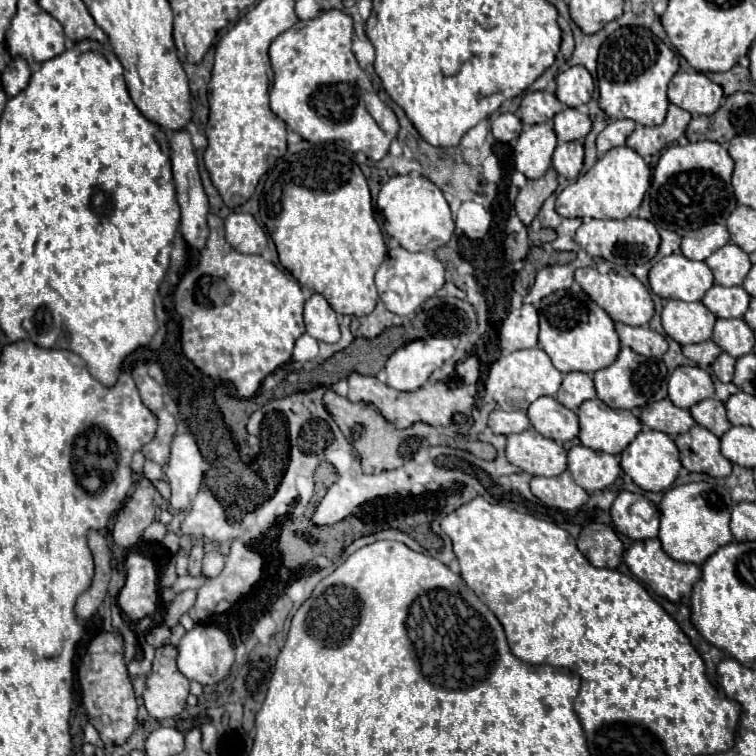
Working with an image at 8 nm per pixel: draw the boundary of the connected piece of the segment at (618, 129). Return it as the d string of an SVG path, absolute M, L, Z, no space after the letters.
M615 120L597 136L597 154L603 156L615 146L625 146L625 138L635 130L633 120Z

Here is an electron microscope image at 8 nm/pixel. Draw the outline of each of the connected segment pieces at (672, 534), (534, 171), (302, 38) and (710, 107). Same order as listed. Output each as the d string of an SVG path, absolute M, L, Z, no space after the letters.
M691 482L667 490L659 504L661 514L659 540L663 550L677 562L691 562L701 566L719 546L725 546L733 540L729 530L731 508L733 502L723 486L711 486L707 482Z
M543 122L543 124L533 124L529 126L527 130L521 132L519 140L517 140L517 146L515 146L515 168L525 174L527 178L541 178L547 168L551 166L551 156L553 156L553 150L557 146L557 136L555 136L555 130L549 122Z
M323 10L317 18L299 20L293 28L279 34L269 46L269 60L275 72L271 112L309 142L329 144L339 140L347 150L381 160L399 132L399 122L375 92L371 92L371 100L365 100L369 104L367 112L363 90L357 84L363 70L353 56L351 38L353 20L341 10Z
M677 72L669 82L669 102L691 112L691 115L707 115L717 112L723 100L719 84L711 82L701 72Z

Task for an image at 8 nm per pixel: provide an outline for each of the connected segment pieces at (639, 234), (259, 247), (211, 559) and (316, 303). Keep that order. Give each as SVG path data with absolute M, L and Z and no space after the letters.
M631 215L623 220L585 218L575 234L575 242L589 256L599 256L599 258L605 258L619 266L635 266L635 264L647 264L657 254L661 238L657 234L657 228L649 220Z
M231 212L225 218L225 238L245 254L261 254L267 248L267 234L247 212Z
M215 550L215 552L207 552L203 558L203 574L213 578L219 576L219 572L223 570L223 556Z
M313 294L303 308L305 328L307 334L313 336L319 342L337 342L339 340L339 324L337 314L327 304L327 300L321 294Z

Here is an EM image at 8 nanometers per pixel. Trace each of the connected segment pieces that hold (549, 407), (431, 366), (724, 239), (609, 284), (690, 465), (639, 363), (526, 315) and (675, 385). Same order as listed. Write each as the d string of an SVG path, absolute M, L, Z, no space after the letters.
M541 396L529 406L533 428L555 442L569 442L579 434L577 414L557 402L553 396Z
M425 338L397 348L385 362L387 386L399 392L421 388L427 378L455 352L449 338Z
M705 224L697 230L676 230L681 236L681 254L689 260L705 260L709 258L717 248L725 246L729 242L729 232L723 224Z
M577 268L575 280L611 316L613 322L623 322L629 326L643 326L653 316L651 294L635 276L619 276L613 270L607 274L599 274L597 268Z
M695 424L687 434L677 436L675 444L679 448L681 466L689 472L705 472L715 478L729 476L731 462L719 452L719 438L707 428Z
M621 348L617 360L595 372L595 388L597 388L597 398L603 400L605 404L609 404L609 408L625 408L631 410L635 406L645 406L651 396L659 390L661 382L663 382L663 374L659 370L659 362L645 358L641 354L635 354L631 348Z
M525 304L519 310L509 312L499 332L501 356L505 354L504 352L535 348L537 332L539 332L539 318L537 310L531 304Z
M679 366L669 376L669 400L679 408L691 408L713 392L711 376L699 366Z

